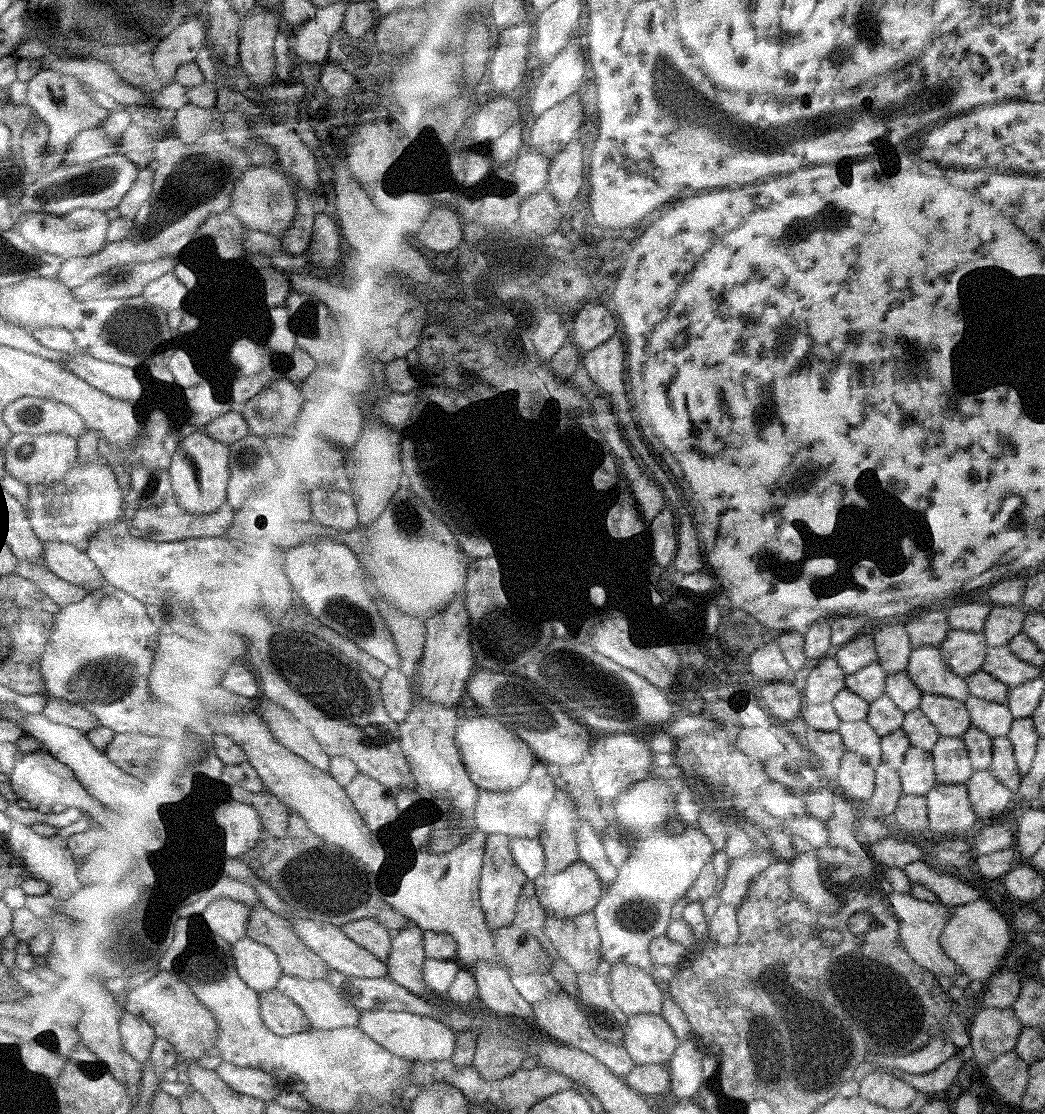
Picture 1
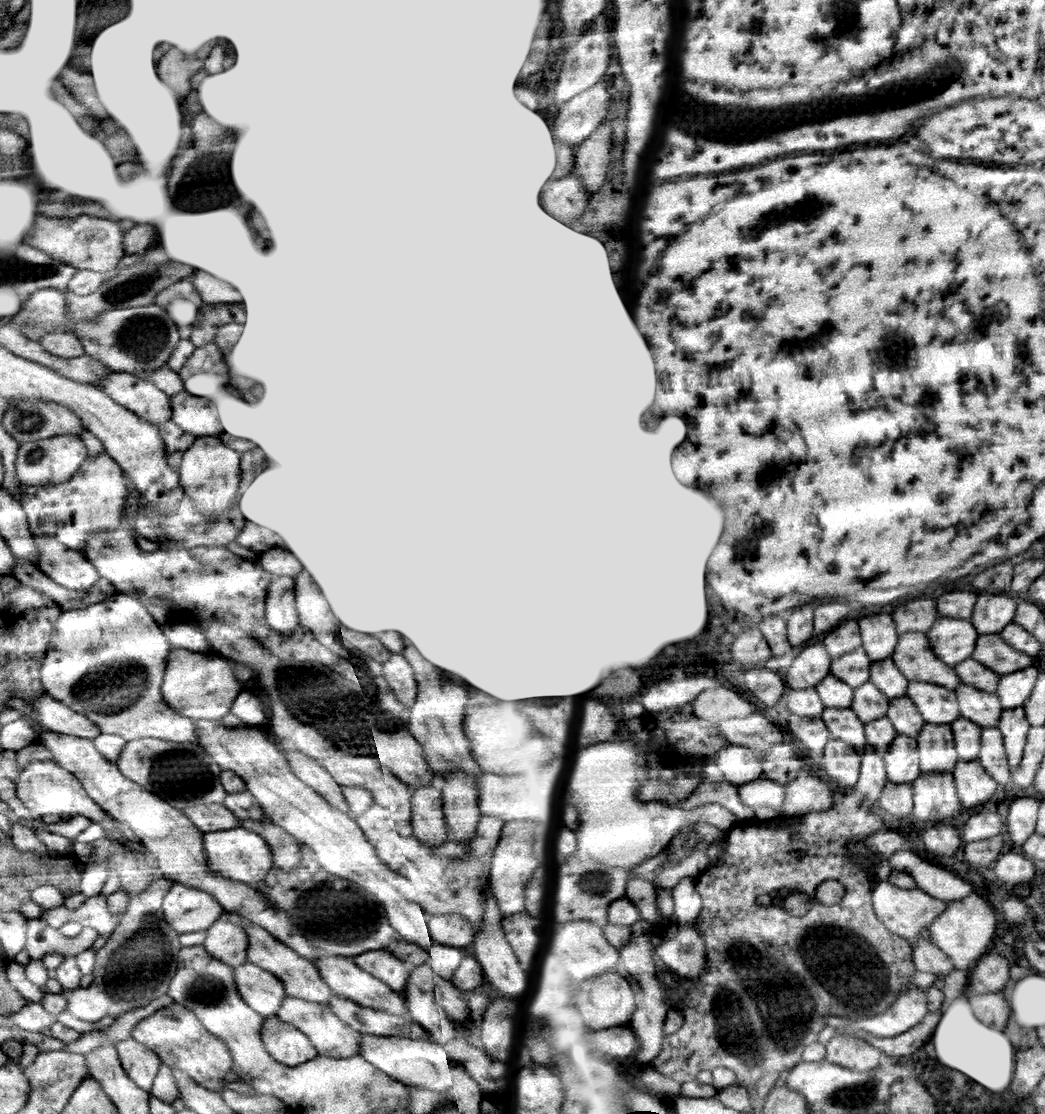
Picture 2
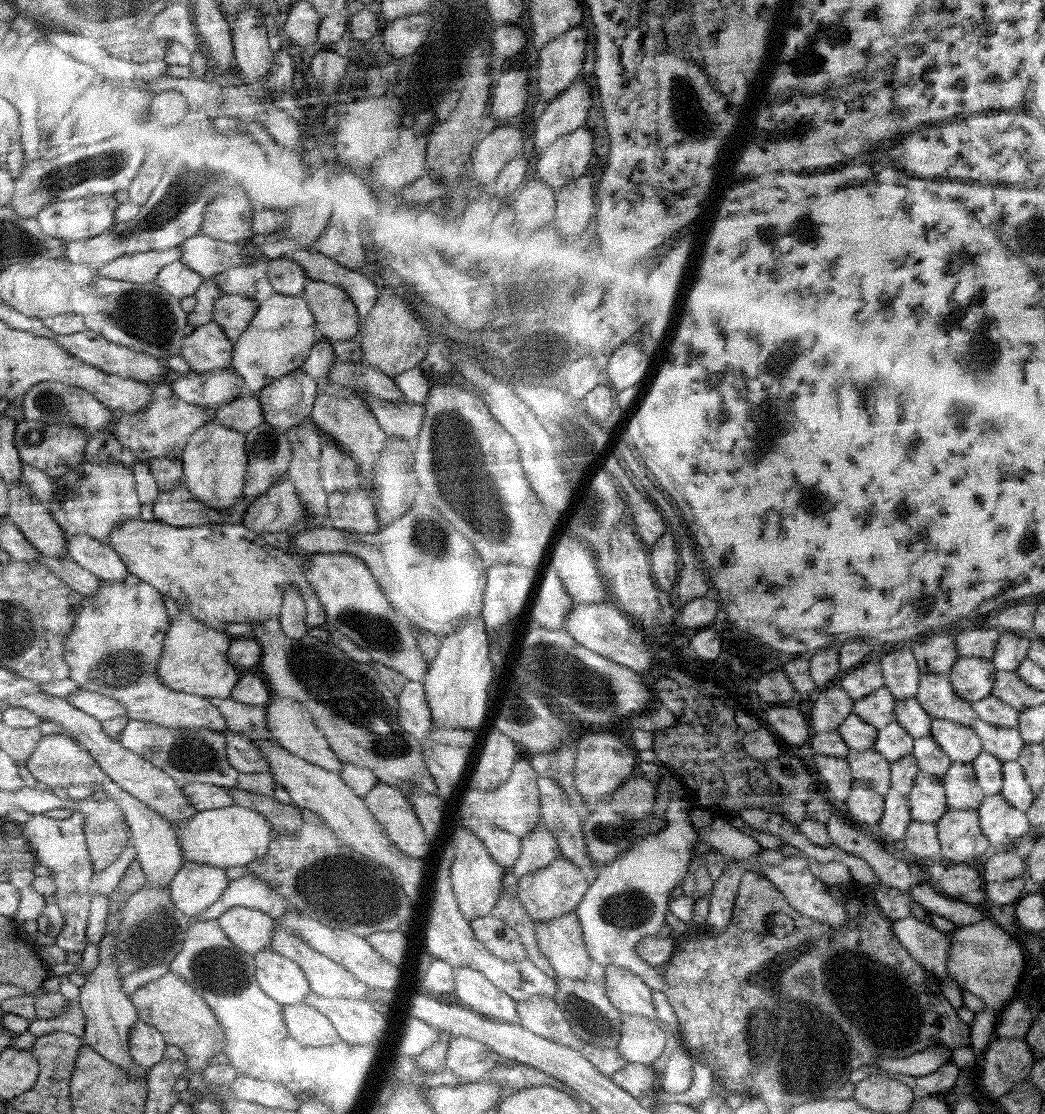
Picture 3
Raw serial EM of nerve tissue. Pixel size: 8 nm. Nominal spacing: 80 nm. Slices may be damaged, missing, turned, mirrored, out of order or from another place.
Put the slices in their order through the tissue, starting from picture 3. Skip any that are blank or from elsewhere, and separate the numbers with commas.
3, 1, 2

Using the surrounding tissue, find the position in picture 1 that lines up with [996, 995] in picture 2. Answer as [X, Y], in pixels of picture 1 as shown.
[1008, 1004]

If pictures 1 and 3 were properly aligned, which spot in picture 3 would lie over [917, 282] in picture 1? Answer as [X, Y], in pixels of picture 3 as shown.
[896, 295]

